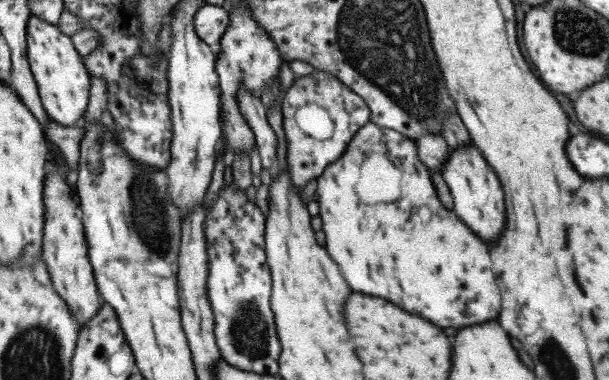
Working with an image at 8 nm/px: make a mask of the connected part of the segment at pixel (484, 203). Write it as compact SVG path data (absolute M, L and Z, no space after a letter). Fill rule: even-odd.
M471 142L463 148L450 151L448 160L441 167L441 176L453 199L453 212L463 224L470 228L483 242L493 244L505 226L505 205L499 179L494 170L478 153L478 148Z

